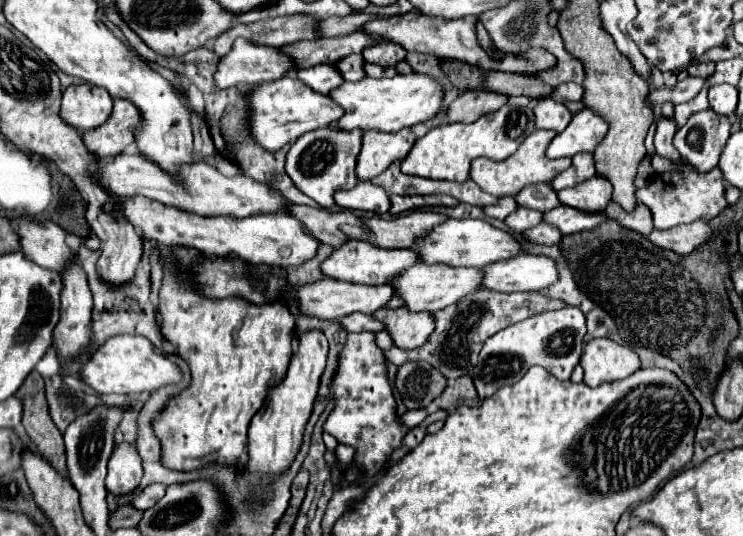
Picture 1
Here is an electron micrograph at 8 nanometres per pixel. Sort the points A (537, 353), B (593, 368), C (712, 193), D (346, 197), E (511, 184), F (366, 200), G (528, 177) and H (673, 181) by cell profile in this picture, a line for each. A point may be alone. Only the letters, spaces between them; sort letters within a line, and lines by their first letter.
A
B
C H
D F
E G

